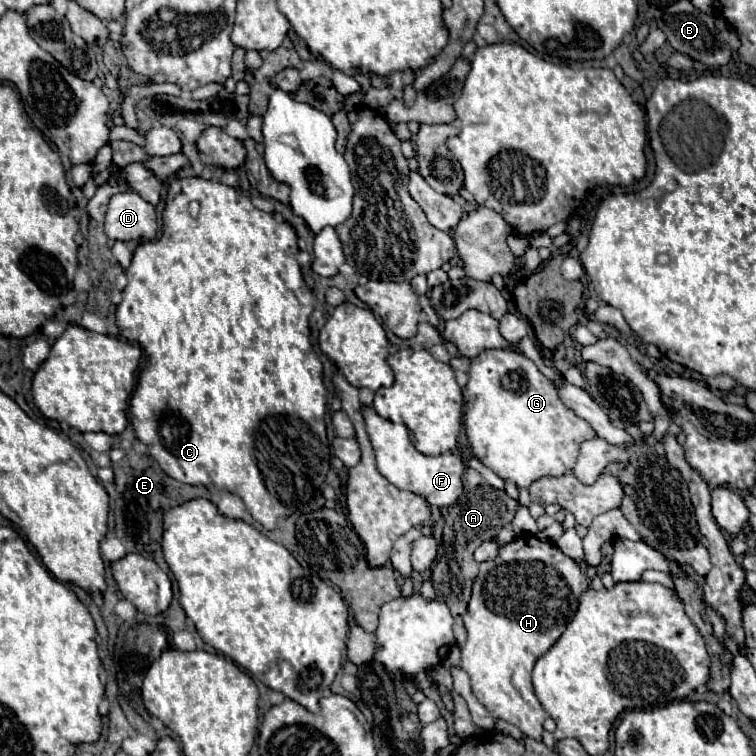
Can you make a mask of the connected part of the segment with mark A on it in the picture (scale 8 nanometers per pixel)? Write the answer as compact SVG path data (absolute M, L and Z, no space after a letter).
M486 483L480 487L464 493L452 507L448 507L444 533L442 533L442 557L438 559L436 567L432 569L432 587L436 591L436 597L446 597L446 605L452 611L454 617L454 637L458 645L466 641L466 629L462 623L462 613L466 611L472 581L478 575L478 563L474 559L474 551L494 537L498 529L506 527L512 519L516 509L520 507L518 499L512 499L506 495L504 489L494 489Z

